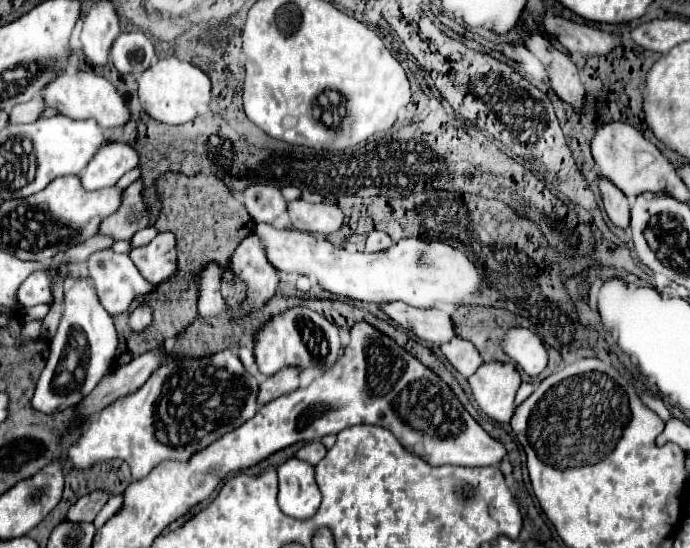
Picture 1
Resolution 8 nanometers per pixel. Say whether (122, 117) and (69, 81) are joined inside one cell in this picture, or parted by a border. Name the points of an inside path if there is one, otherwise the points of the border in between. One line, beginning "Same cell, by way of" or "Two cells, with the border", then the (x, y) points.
Same cell, by way of (117, 112)

